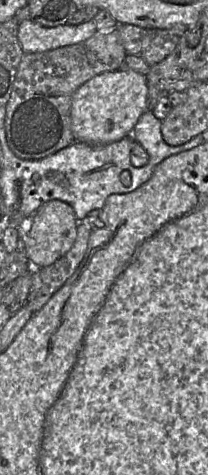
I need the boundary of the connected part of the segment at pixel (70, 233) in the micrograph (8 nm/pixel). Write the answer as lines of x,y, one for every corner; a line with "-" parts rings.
61,200
44,203
23,227
23,242
30,264
34,268
51,265
72,247
77,235
78,219
71,205

